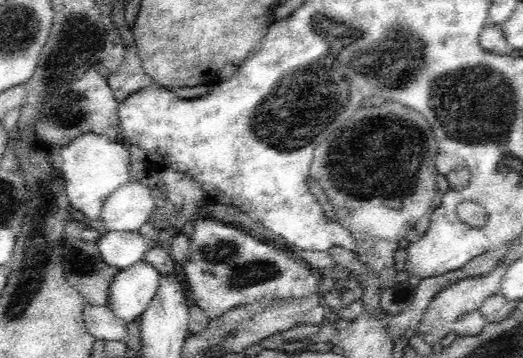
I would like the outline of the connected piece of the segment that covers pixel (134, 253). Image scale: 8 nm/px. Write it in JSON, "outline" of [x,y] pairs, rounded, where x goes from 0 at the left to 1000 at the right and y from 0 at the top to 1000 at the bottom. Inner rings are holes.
{"outline":[[[197,645],[189,665],[189,707],[203,737],[222,749],[245,749],[268,732],[289,682],[266,645]]]}

